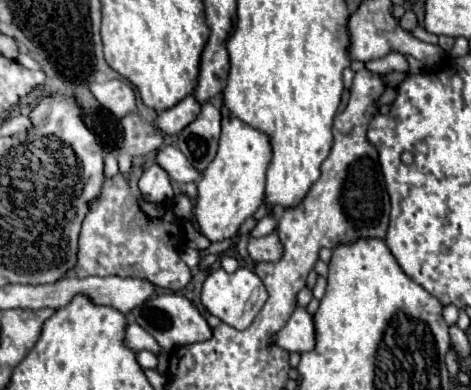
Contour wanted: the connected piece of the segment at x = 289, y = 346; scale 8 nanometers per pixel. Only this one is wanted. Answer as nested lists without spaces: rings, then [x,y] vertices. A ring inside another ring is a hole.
[[[296,308],[288,324],[278,332],[276,344],[286,352],[298,352],[298,354],[310,352],[314,348],[312,332],[314,332],[312,316],[306,312],[306,308]]]

